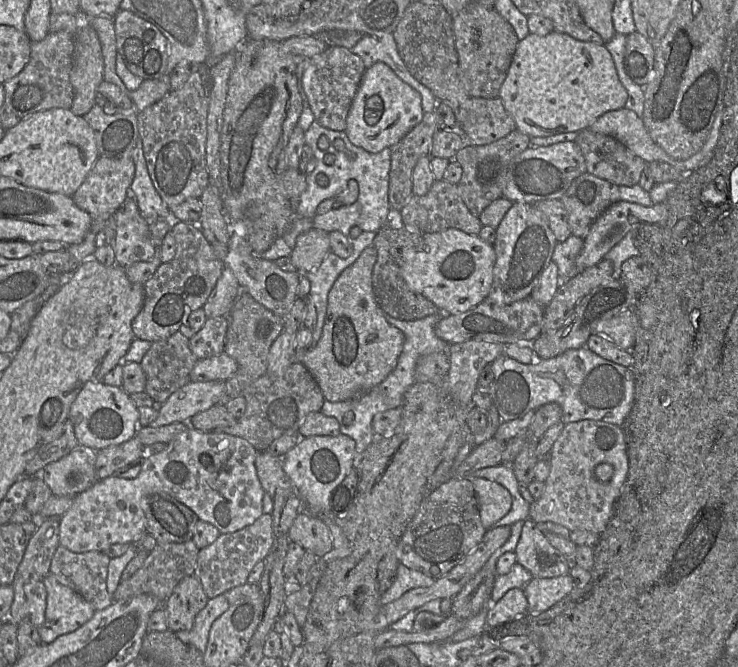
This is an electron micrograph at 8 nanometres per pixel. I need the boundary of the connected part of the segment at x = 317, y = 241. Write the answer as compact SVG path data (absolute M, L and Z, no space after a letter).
M312 228L297 237L289 257L298 272L308 274L317 270L329 252L329 232Z

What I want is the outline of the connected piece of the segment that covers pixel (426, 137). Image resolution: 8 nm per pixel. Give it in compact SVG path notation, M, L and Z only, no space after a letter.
M434 111L424 113L422 121L417 124L403 139L401 139L398 143L390 147L391 166L389 173L388 199L392 211L392 218L393 213L398 213L406 205L411 196L414 195L412 192L412 175L414 167L420 157L430 154L432 139L437 130L438 129L436 124L436 113Z

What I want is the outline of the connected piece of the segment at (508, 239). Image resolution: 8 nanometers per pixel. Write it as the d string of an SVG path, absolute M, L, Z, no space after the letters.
M514 203L496 228L493 282L484 301L492 305L506 306L529 297L543 271L552 261L556 243L548 220L535 204Z

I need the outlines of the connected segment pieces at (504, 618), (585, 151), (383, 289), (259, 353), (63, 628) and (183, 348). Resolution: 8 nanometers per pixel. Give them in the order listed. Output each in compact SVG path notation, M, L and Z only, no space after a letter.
M512 588L497 602L492 603L486 615L488 627L509 622L527 614L528 602L521 588Z
M588 128L580 131L575 141L581 149L588 173L619 186L638 184L647 163L620 141Z
M387 228L375 233L372 245L377 250L377 260L372 272L372 287L379 308L389 316L405 321L412 321L441 312L439 308L423 295L411 290L401 274L400 266L390 254Z
M241 291L234 302L228 318L228 329L225 336L224 352L231 356L238 364L236 373L226 382L227 399L242 396L243 391L254 381L267 374L268 355L276 338L284 331L283 319L263 305L258 303L249 293Z
M49 573L44 584L46 587L45 621L39 627L43 644L57 637L73 632L88 622L96 612L90 603L71 588L60 584Z
M177 331L167 339L152 342L140 365L146 376L145 393L157 405L164 403L176 390L190 382L190 373L197 363L197 358L190 348L189 338Z

